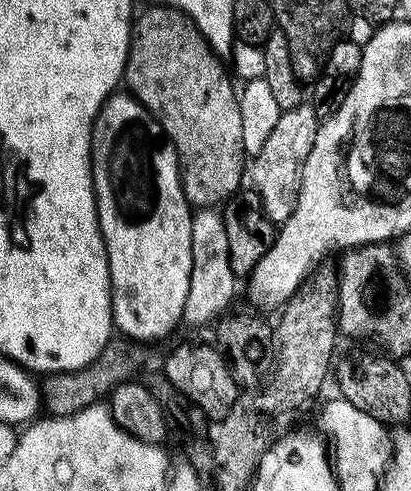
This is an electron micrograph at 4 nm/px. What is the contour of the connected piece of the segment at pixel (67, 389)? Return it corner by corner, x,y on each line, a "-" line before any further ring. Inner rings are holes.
124,336
114,337
87,364
78,370
54,370
40,379
41,404
46,415
62,418
75,416
75,412
83,412
83,408
96,406
102,400
108,399
114,388
119,384
136,379
137,374
149,362
150,347
146,343

